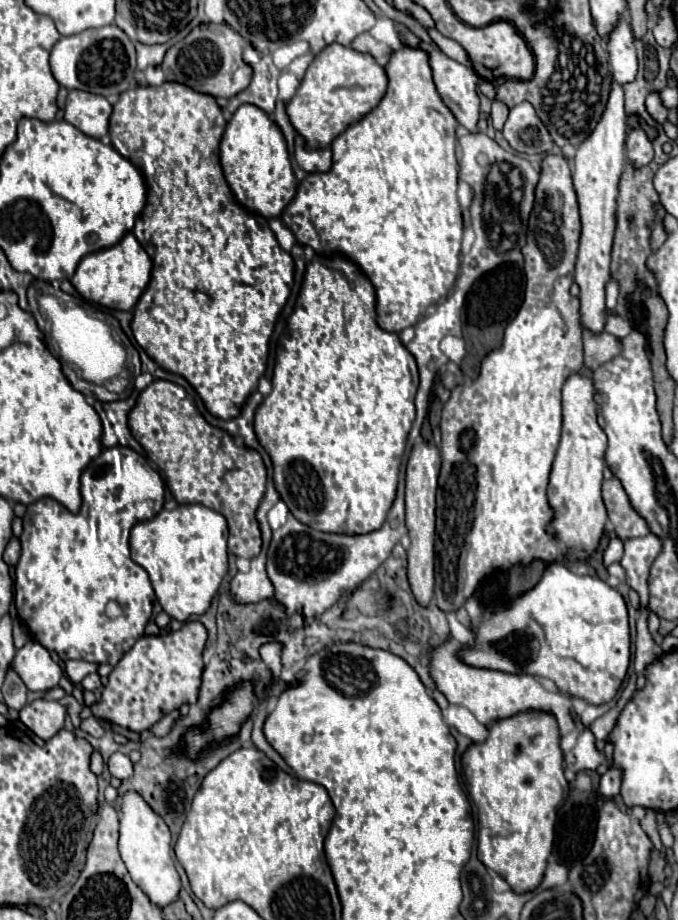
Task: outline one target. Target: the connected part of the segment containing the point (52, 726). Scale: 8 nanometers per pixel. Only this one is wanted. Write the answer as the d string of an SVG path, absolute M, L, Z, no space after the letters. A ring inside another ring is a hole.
M35 700L19 712L19 720L39 738L49 740L63 728L67 709L59 702Z

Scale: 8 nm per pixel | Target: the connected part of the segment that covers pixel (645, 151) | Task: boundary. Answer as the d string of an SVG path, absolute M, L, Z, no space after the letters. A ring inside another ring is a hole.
M633 128L627 138L627 158L633 160L637 166L649 164L653 160L653 148L649 138L641 128Z

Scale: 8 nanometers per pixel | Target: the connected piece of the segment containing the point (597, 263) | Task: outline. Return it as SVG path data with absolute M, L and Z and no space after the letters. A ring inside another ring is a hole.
M613 84L609 94L607 108L603 112L601 122L591 132L591 136L577 148L573 166L573 184L579 200L581 212L581 242L577 254L575 282L581 288L581 326L593 334L605 332L607 324L607 308L605 308L605 286L611 278L611 244L615 232L615 198L617 198L617 182L625 164L625 110L623 110L623 90L619 84Z

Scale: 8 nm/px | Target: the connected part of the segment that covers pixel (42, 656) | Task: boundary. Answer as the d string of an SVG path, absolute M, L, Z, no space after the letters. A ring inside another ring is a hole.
M29 640L23 648L19 648L9 662L9 670L15 670L27 690L47 692L59 684L63 676L61 666L53 662L51 654L37 640Z

